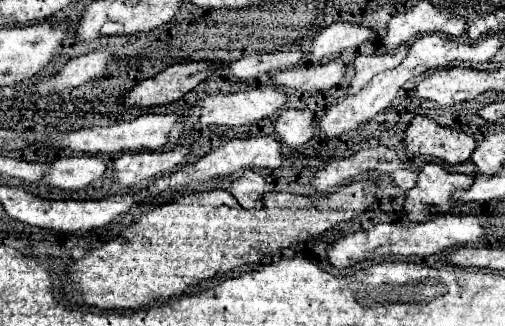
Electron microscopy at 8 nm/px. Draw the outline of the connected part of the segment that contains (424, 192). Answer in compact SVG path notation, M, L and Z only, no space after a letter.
M426 164L420 168L418 182L406 192L404 212L412 222L422 220L430 212L452 212L458 204L452 200L452 192L472 186L474 176L452 174L438 164Z

